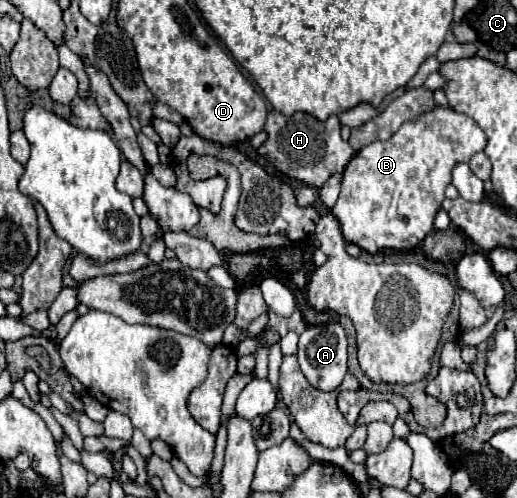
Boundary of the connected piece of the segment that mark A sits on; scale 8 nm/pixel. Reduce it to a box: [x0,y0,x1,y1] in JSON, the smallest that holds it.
[298,324,348,390]

